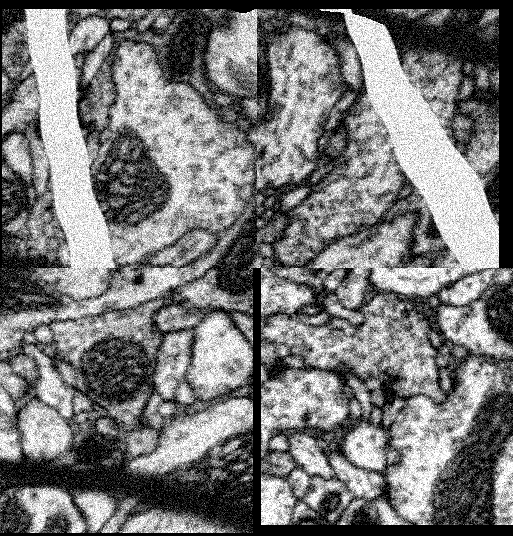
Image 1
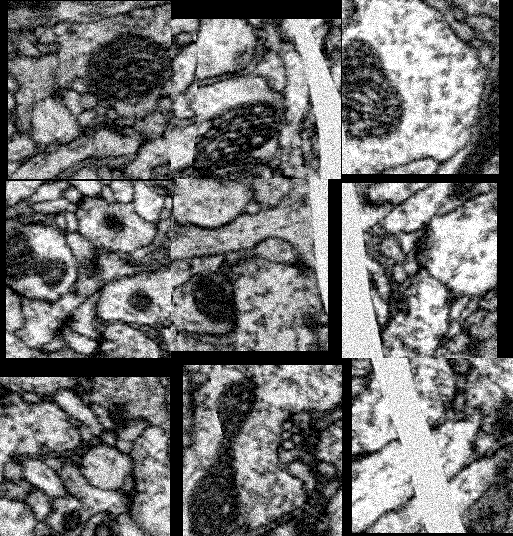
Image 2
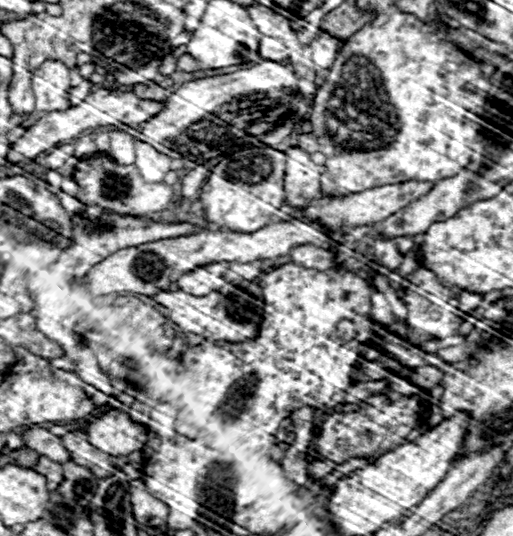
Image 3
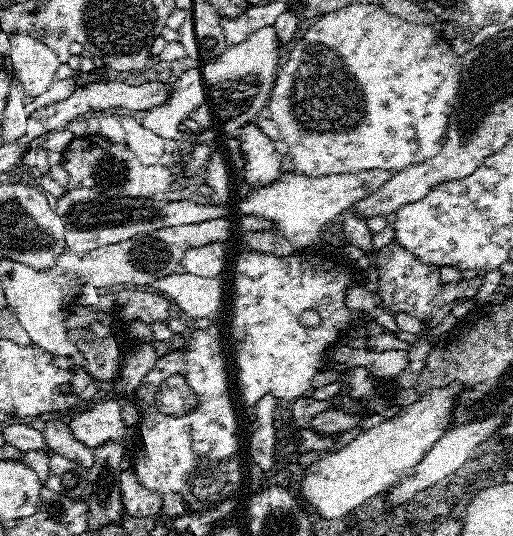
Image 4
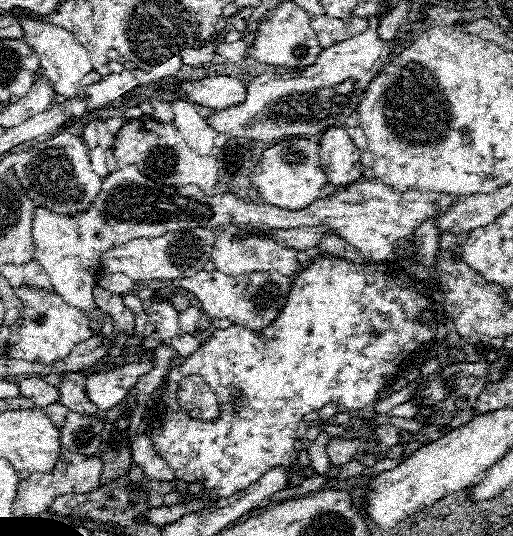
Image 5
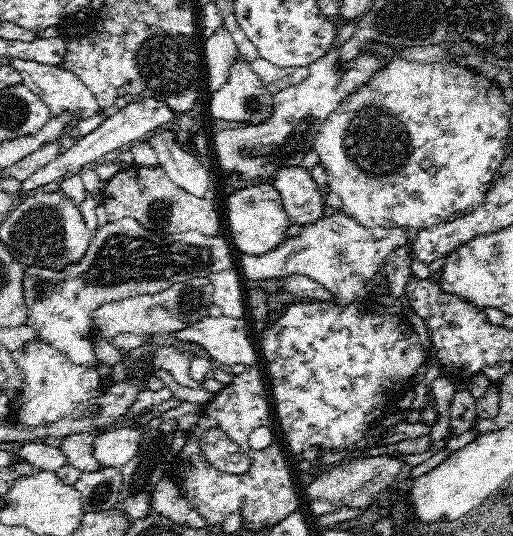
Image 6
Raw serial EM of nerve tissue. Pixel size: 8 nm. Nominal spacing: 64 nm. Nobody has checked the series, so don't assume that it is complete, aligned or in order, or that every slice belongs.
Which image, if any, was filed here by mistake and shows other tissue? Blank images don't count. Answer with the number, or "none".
none

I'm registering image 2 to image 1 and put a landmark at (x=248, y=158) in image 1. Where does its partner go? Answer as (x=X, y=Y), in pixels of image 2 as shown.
(x=474, y=82)

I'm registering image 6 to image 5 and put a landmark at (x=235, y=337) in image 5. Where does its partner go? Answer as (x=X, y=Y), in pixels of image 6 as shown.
(x=250, y=382)

